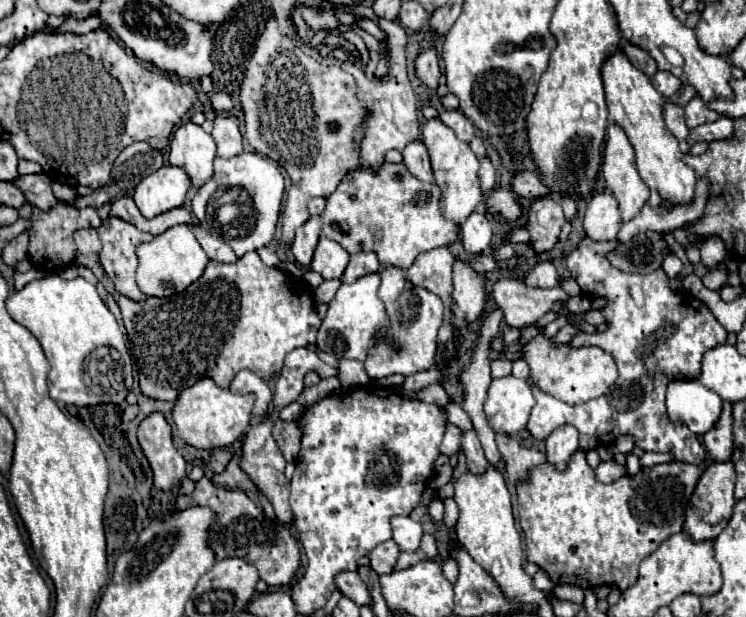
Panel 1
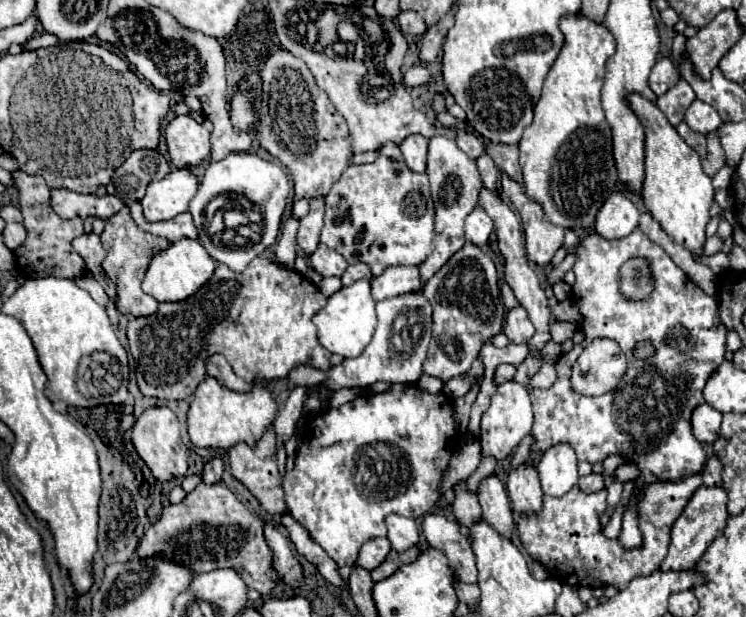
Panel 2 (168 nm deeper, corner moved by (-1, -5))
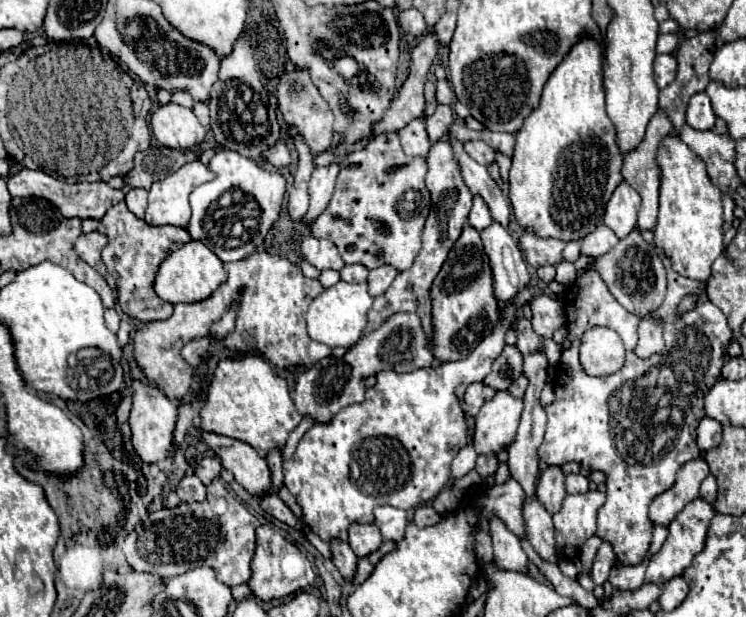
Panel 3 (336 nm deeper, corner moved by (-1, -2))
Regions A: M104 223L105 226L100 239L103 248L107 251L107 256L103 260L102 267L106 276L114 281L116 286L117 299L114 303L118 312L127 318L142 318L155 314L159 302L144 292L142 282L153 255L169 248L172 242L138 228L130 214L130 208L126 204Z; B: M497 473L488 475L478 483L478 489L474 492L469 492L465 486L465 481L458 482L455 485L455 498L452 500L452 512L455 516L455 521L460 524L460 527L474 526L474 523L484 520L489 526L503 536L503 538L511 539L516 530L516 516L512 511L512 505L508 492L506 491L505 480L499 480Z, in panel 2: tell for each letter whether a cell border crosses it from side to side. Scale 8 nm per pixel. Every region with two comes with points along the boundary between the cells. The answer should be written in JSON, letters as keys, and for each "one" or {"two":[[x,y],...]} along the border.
{"A":"one","B":{"two":[[475,490],[480,505],[483,519]]}}

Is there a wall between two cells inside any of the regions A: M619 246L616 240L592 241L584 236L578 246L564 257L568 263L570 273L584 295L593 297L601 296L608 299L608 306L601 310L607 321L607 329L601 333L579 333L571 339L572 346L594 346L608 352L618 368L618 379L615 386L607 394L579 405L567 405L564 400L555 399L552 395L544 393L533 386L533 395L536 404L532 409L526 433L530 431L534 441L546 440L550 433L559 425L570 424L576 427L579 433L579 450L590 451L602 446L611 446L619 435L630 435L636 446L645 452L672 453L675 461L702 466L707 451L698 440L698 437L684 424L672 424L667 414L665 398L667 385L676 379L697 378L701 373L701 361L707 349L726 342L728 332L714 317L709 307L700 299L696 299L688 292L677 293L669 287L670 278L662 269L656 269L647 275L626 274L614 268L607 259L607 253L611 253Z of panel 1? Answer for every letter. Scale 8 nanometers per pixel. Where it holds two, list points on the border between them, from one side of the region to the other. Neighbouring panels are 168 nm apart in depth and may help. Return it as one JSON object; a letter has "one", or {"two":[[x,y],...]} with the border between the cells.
{"A":"one"}

